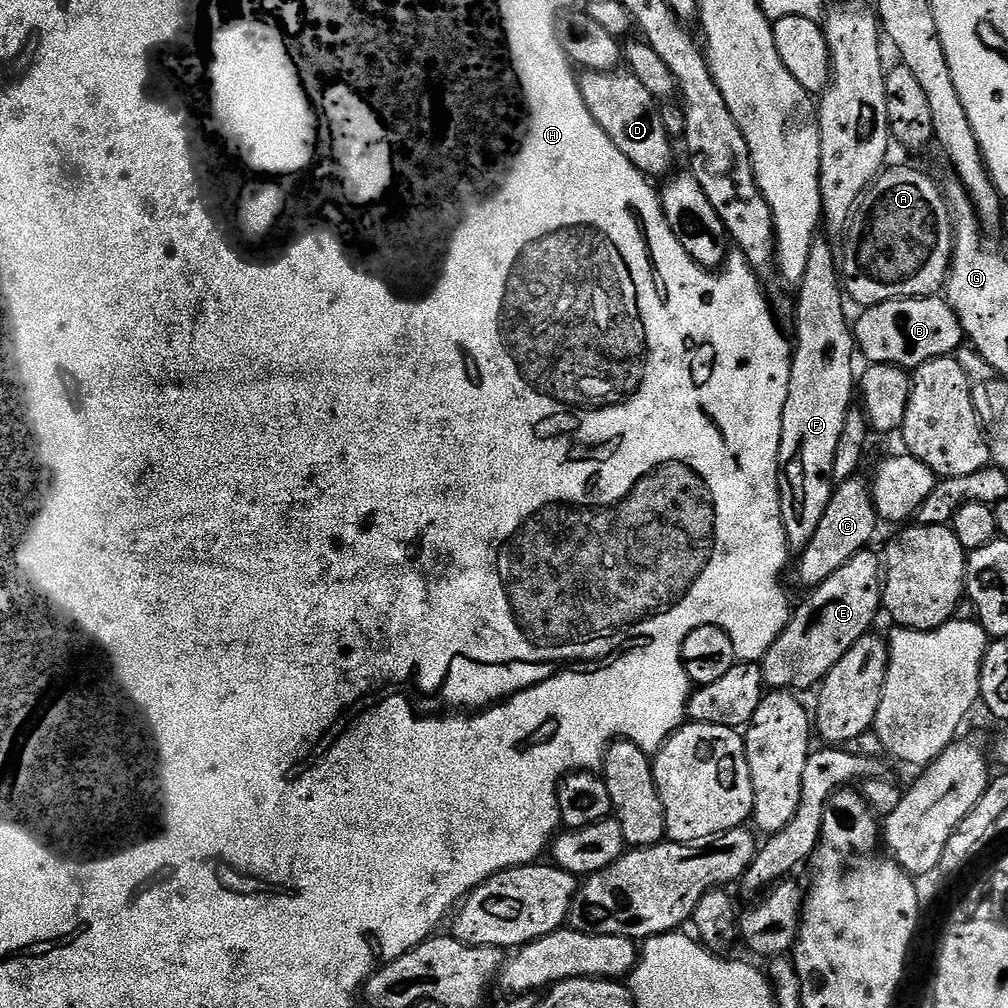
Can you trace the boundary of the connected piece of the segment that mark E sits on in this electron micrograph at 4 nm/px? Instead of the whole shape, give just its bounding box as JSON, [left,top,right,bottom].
[760,550,883,692]

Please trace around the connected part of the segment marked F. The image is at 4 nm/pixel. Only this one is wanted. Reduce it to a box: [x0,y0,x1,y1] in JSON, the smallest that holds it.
[778,238,858,553]

